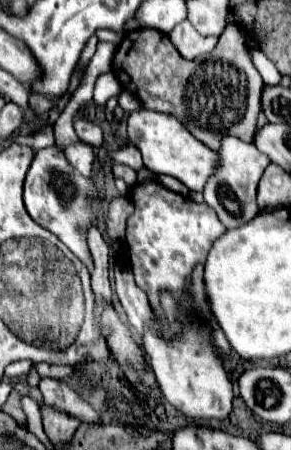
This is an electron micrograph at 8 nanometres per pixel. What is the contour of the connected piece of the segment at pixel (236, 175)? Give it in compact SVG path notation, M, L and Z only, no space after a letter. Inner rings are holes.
M225 137L221 141L219 155L221 155L221 167L205 185L203 195L205 195L205 203L215 209L219 221L227 229L237 229L239 225L245 225L259 213L257 199L255 199L257 183L259 183L259 177L263 175L263 169L271 163L271 159L259 153L259 149L255 149L253 143L243 143L237 137Z

